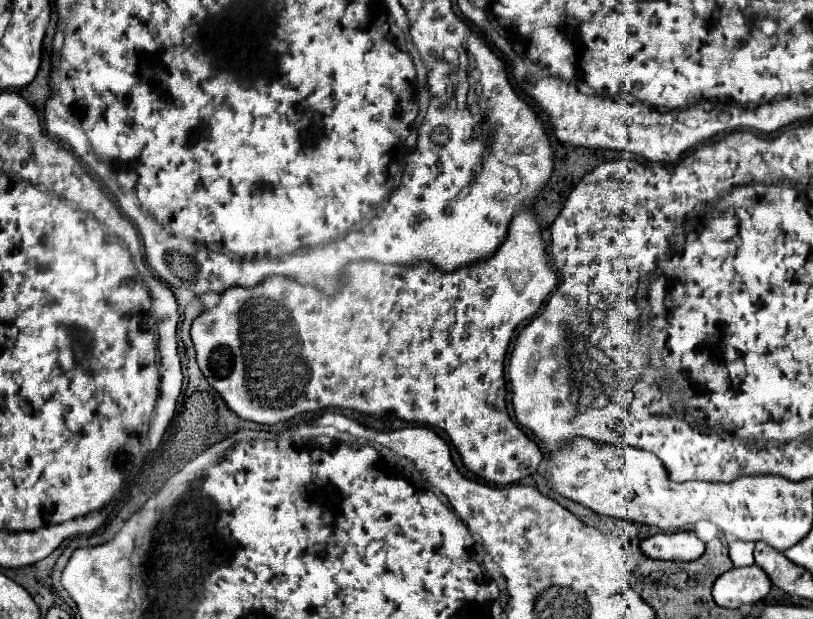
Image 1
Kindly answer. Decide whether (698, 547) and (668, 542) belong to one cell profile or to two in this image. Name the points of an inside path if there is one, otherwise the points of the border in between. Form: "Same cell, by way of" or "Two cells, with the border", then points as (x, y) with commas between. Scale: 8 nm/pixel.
Same cell, by way of (683, 541)

